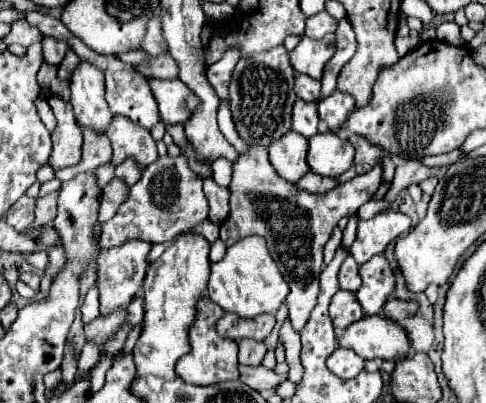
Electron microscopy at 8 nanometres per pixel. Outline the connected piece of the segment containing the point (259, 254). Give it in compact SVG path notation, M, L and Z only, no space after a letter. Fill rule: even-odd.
M248 236L226 248L220 262L212 264L208 282L208 298L220 304L226 312L234 312L242 318L254 318L258 314L276 314L284 298L288 296L288 284L268 254L266 240L260 236Z

